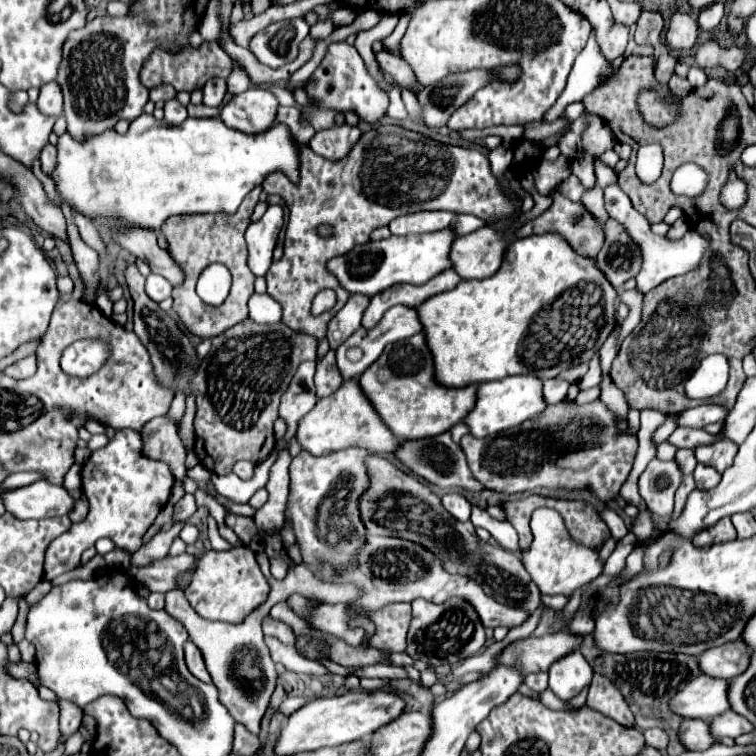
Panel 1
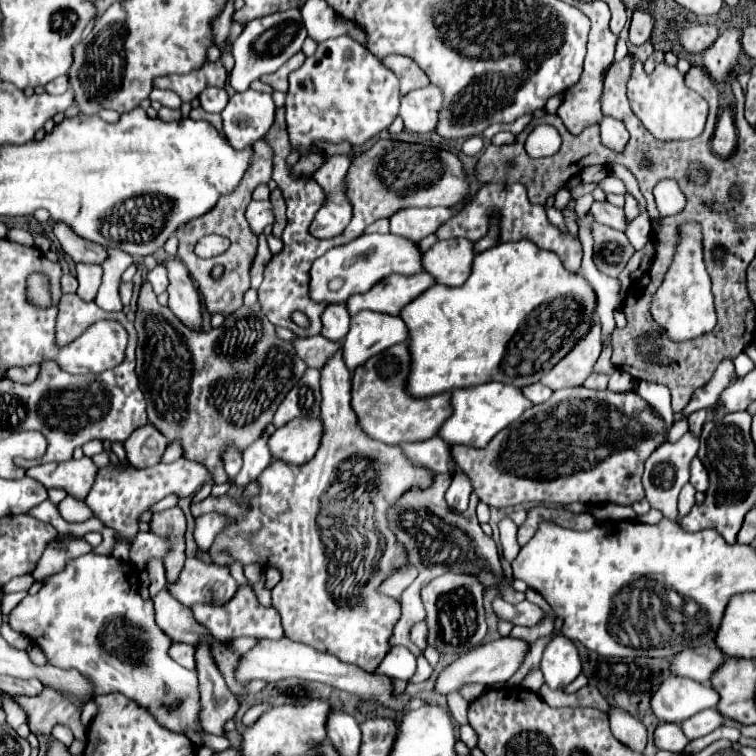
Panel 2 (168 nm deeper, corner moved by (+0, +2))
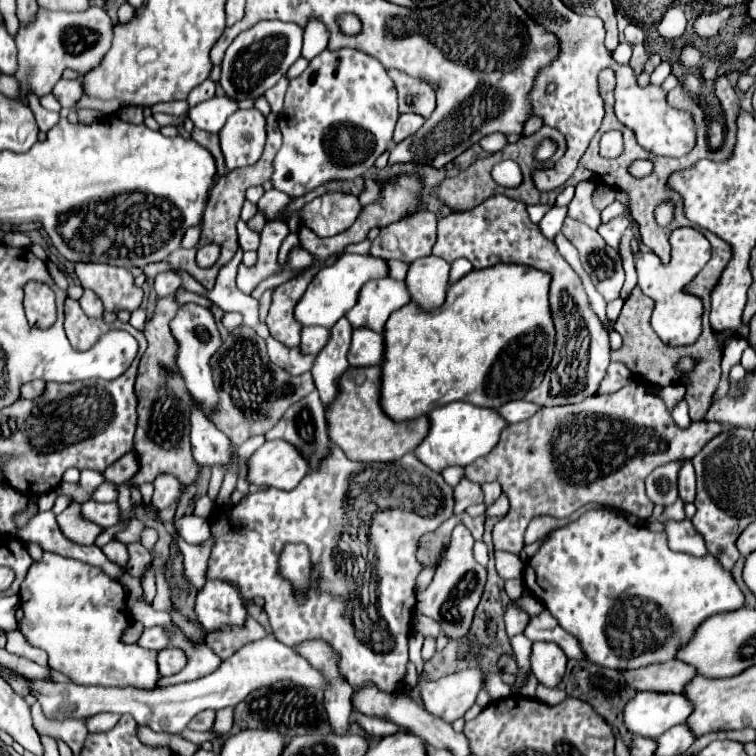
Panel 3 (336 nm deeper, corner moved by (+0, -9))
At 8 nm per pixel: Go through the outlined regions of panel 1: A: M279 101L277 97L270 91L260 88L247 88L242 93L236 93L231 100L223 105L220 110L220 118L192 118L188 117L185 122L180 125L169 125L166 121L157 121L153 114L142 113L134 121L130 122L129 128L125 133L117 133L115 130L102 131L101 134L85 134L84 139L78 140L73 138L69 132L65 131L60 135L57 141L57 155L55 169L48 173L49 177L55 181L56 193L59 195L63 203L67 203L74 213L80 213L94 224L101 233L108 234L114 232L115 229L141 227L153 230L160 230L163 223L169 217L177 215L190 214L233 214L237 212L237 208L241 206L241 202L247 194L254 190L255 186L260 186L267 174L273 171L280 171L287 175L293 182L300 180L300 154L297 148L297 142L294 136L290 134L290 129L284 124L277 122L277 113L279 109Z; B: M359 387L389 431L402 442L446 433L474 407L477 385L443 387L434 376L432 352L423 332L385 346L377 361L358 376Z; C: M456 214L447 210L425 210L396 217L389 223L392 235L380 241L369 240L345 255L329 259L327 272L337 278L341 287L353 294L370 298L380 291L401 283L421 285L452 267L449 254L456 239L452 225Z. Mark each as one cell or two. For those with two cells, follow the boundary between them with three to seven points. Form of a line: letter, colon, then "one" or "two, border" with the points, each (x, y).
A: two, border (220, 117), (228, 126), (248, 134), (262, 132), (274, 124), (278, 124)
B: one
C: two, border (451, 226), (432, 232), (392, 235)

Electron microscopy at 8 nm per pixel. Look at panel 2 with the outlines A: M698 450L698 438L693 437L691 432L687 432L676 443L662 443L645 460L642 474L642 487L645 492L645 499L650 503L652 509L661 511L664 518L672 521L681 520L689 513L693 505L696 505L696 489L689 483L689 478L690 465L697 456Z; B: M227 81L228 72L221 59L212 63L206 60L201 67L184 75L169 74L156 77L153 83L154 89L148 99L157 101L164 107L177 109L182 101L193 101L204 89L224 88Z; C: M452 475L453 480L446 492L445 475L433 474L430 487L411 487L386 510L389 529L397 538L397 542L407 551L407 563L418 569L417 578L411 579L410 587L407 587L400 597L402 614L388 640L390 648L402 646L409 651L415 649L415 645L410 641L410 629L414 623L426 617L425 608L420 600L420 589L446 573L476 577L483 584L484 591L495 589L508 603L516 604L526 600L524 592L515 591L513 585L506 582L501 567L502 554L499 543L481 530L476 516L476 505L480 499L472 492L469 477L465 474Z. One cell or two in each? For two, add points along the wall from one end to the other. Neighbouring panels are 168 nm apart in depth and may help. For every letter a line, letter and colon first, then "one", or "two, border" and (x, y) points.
A: two, border (688, 482), (680, 489), (677, 496), (678, 519)
B: two, border (154, 88), (172, 90), (182, 100)
C: two, border (446, 492), (443, 495), (444, 501), (459, 512), (463, 512), (467, 507), (472, 492)

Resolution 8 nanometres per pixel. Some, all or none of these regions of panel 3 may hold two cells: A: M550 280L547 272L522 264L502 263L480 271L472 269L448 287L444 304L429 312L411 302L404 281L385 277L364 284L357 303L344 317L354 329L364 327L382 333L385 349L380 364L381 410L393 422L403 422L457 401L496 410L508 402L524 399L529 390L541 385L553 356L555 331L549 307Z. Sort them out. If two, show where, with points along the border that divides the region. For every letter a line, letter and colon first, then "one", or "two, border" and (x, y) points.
A: two, border (410, 301), (399, 307), (386, 319), (382, 332)

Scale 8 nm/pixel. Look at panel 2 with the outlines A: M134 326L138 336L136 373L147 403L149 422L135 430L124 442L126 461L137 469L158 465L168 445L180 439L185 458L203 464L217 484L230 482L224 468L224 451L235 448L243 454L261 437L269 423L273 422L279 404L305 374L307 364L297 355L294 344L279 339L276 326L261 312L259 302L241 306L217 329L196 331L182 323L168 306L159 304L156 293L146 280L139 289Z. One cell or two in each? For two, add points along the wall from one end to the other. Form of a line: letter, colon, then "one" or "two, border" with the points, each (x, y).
A: two, border (148, 422), (154, 424), (165, 435), (169, 443)

